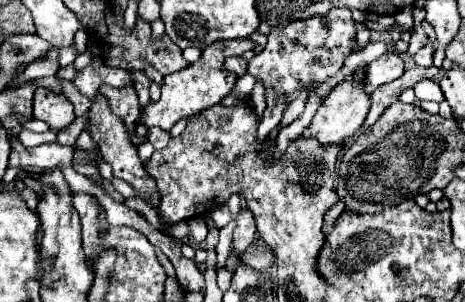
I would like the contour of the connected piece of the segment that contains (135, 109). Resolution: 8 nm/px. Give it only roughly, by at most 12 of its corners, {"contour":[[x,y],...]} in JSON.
{"contour":[[101,85],[99,93],[111,111],[125,123],[131,143],[145,139],[135,135],[141,117],[135,89]]}

